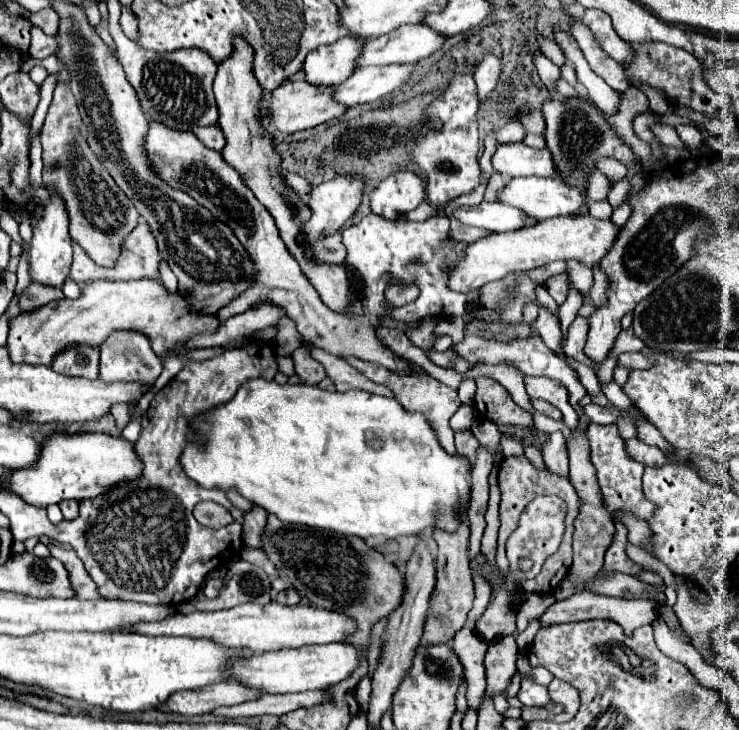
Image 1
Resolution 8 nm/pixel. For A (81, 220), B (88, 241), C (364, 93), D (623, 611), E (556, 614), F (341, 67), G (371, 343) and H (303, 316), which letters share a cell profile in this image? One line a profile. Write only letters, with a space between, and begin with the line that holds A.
A B
C
D E
F
G H

